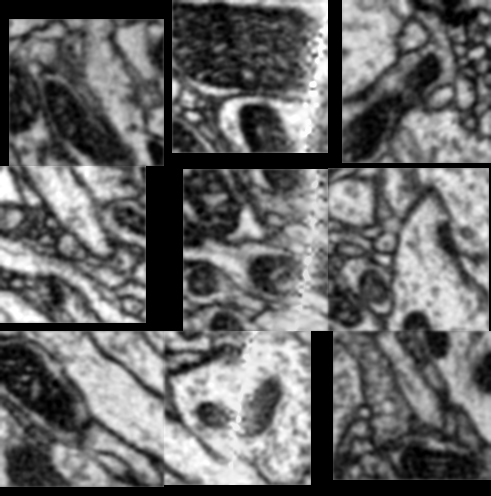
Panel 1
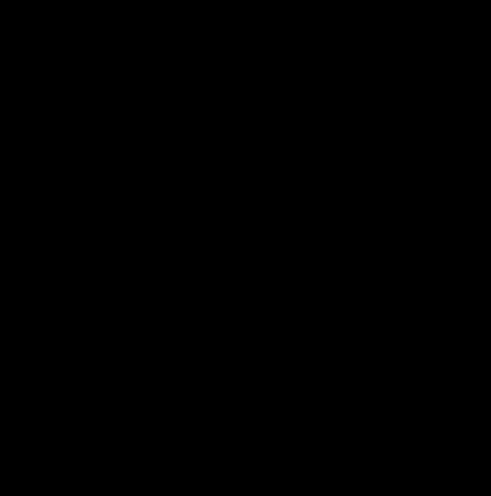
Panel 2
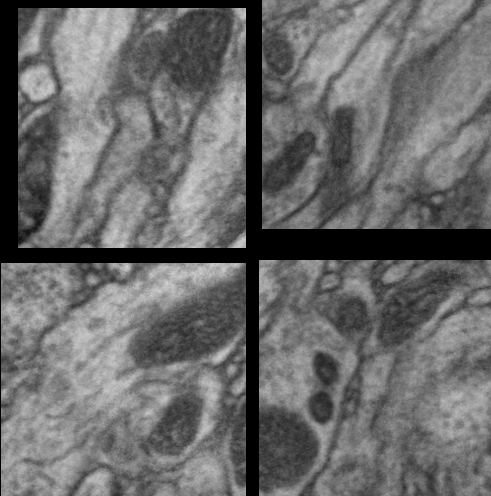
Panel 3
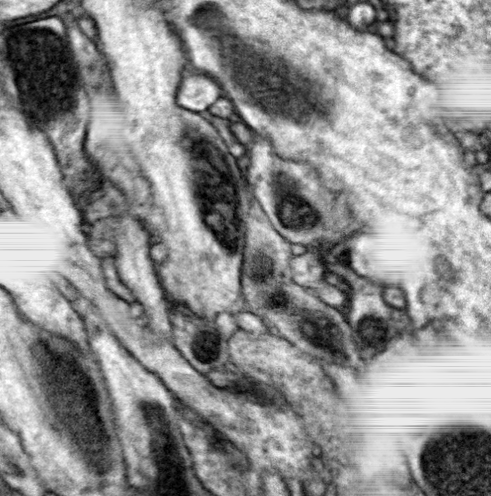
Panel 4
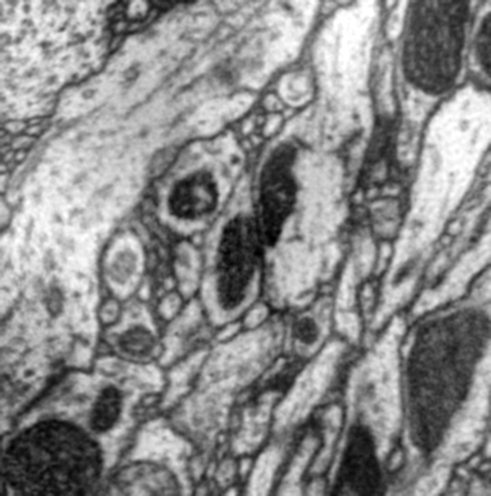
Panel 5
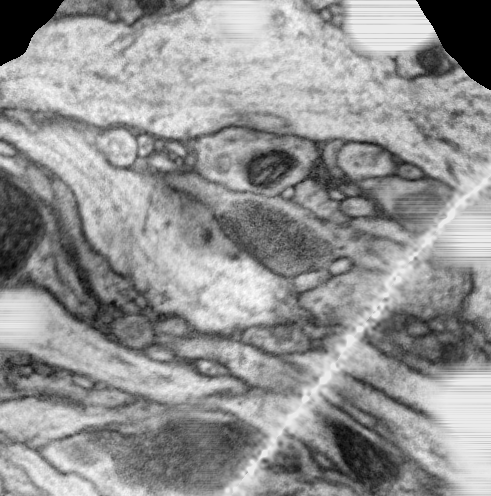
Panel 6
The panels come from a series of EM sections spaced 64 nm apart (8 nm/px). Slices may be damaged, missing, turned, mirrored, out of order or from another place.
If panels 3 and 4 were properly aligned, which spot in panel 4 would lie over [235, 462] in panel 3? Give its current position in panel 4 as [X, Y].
[238, 228]

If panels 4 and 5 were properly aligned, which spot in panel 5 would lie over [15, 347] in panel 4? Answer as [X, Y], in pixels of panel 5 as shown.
[480, 328]

